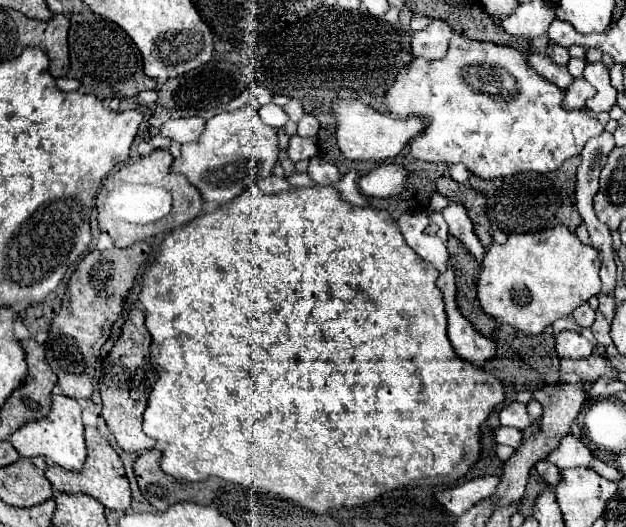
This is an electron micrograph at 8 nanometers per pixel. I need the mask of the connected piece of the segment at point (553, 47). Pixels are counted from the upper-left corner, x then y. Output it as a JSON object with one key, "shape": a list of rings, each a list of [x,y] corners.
{"shape":[[[554,42],[548,44],[546,54],[548,54],[556,64],[560,64],[560,66],[564,66],[564,64],[568,62],[568,58],[570,58],[570,56],[568,56],[568,50],[562,48],[562,46],[558,46],[558,44],[554,44]]]}

